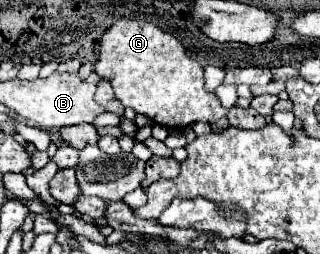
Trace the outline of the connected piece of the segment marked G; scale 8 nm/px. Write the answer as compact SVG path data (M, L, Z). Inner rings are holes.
M119 18L105 30L99 42L97 74L111 82L117 100L137 114L151 118L167 128L189 128L195 122L217 122L227 116L227 108L215 92L203 88L203 66L189 58L175 36L131 18Z

